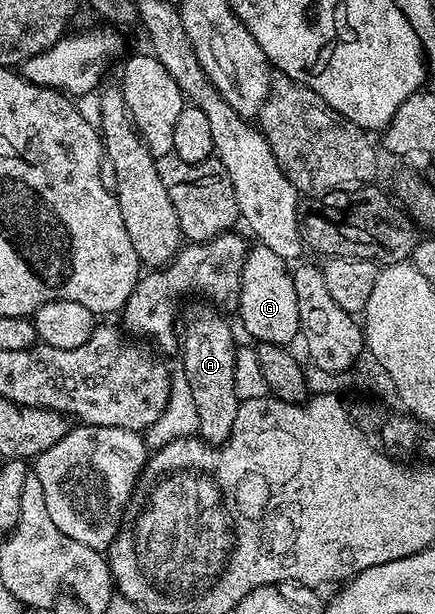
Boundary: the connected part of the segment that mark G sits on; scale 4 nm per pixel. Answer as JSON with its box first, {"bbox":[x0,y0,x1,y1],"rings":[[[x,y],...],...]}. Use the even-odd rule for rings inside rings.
{"bbox":[239,243,300,347],"rings":[[[256,243],[249,248],[242,267],[239,313],[240,321],[253,337],[253,342],[288,347],[292,340],[297,340],[300,320],[290,265],[283,257],[274,255],[270,247]]]}

